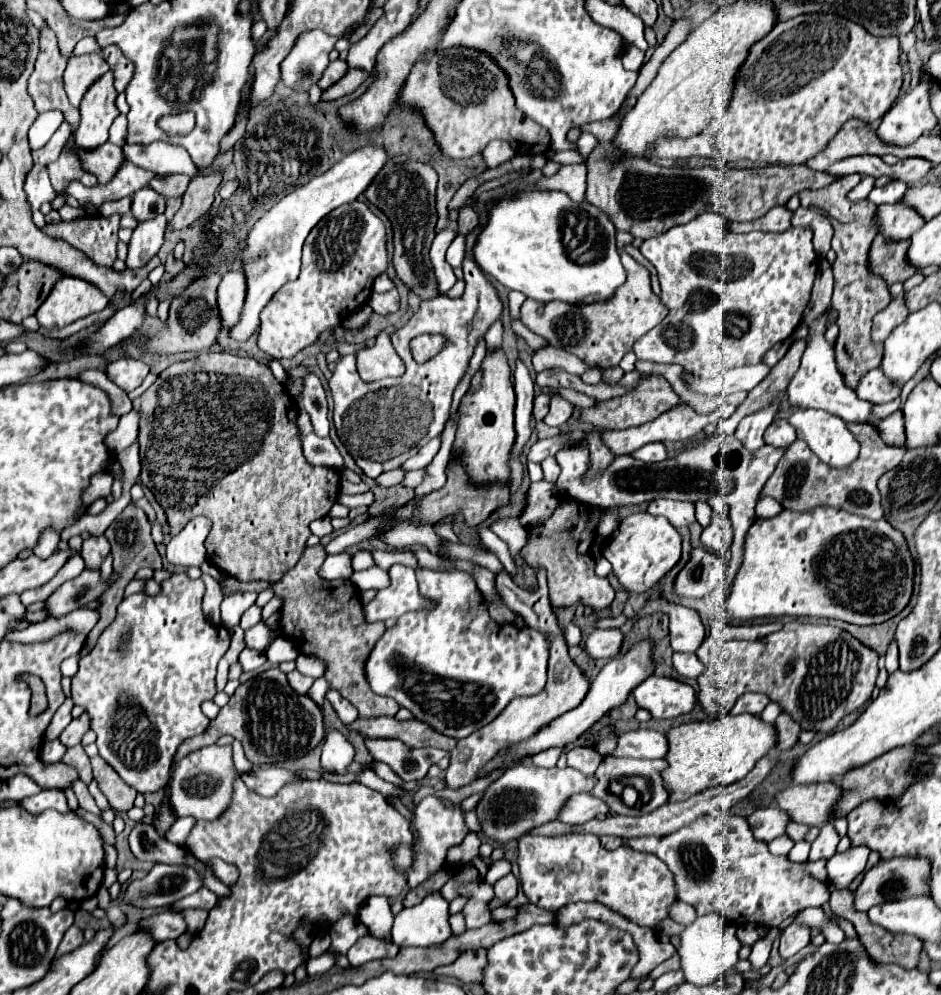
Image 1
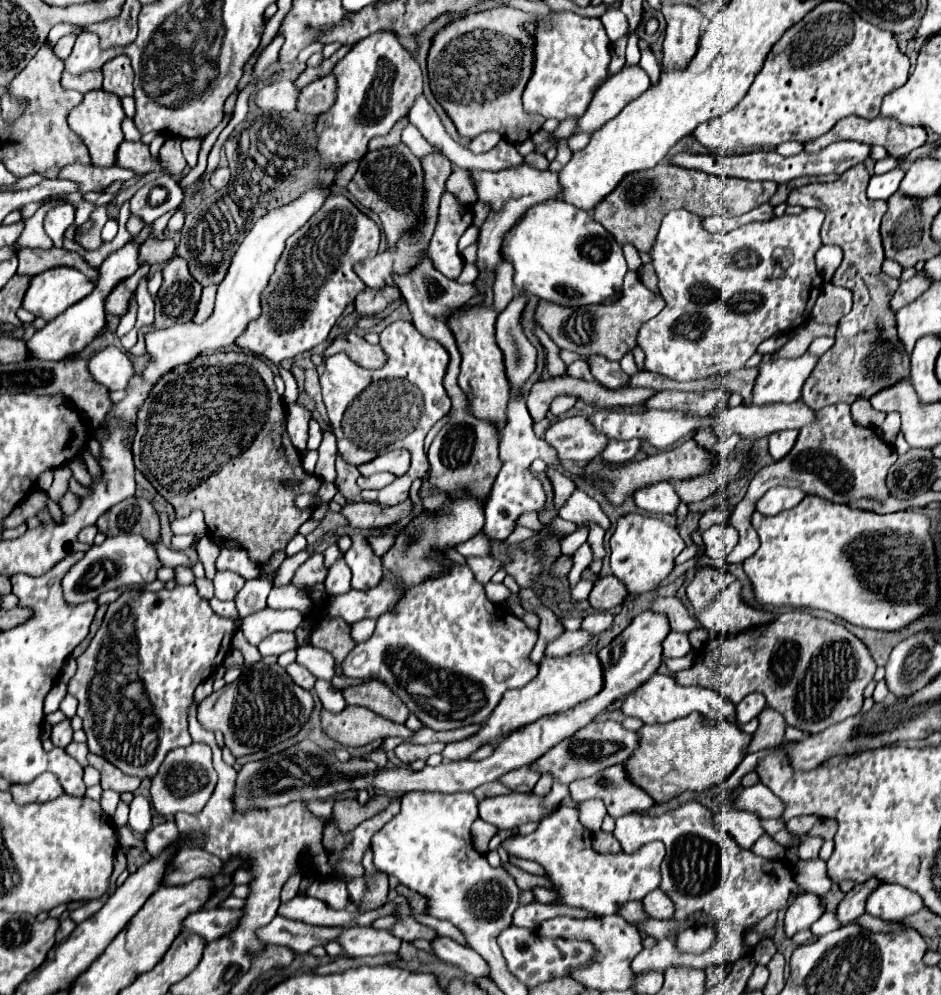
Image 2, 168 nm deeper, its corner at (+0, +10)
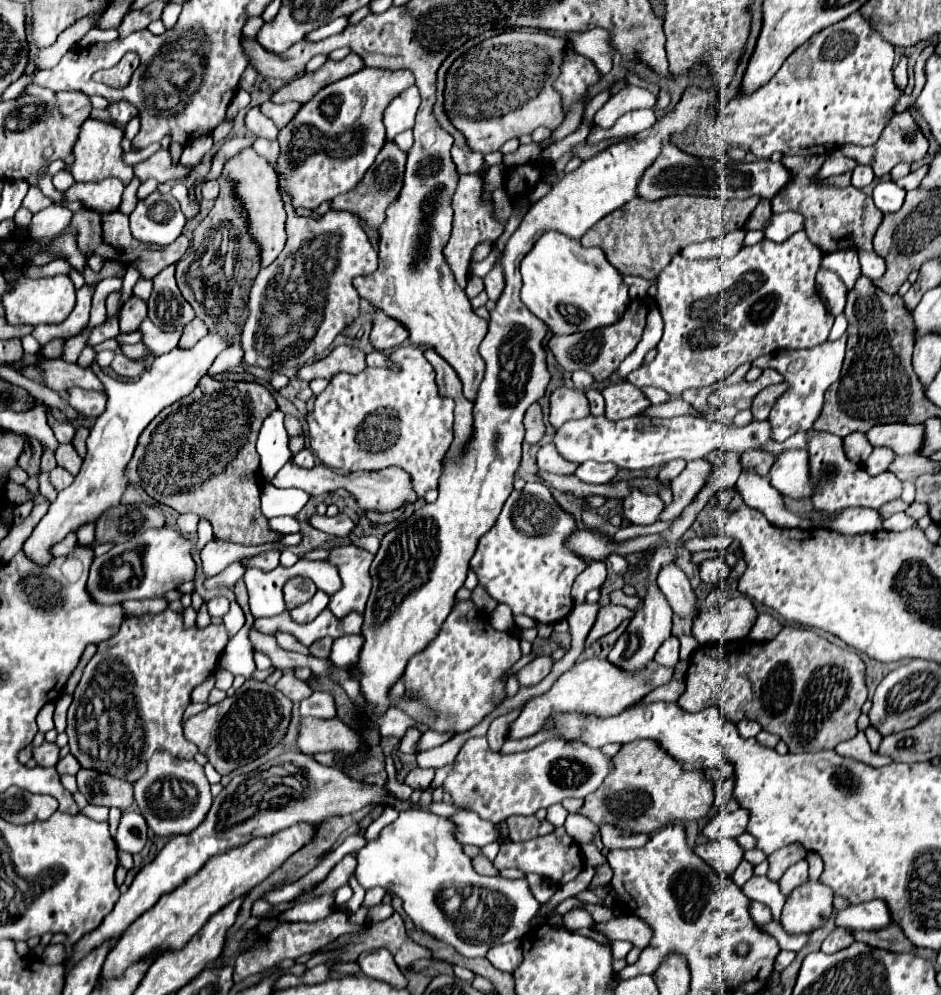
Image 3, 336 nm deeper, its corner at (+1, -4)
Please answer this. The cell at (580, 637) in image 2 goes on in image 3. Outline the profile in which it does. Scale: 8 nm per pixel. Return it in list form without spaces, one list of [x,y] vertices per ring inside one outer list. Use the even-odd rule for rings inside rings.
[[[549,656],[535,658],[533,662],[529,662],[525,668],[517,672],[517,680],[521,686],[535,686],[551,672],[551,666],[553,666],[553,660]]]

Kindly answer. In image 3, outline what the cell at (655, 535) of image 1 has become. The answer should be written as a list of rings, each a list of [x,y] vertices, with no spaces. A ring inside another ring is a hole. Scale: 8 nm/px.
[[[665,566],[657,576],[657,584],[675,616],[679,616],[681,620],[693,620],[699,614],[699,600],[679,566]]]

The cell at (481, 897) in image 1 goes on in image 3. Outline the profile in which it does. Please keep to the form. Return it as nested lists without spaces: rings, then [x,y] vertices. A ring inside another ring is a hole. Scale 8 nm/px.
[[[425,810],[399,812],[399,818],[385,826],[379,838],[367,842],[367,846],[357,852],[355,878],[365,890],[381,886],[397,894],[417,928],[451,944],[465,958],[485,956],[491,944],[525,936],[541,906],[525,880],[477,874],[471,866],[471,858],[463,854],[461,844],[453,836],[453,824]],[[451,896],[455,896],[459,904],[453,912],[447,912],[445,902],[451,900]]]

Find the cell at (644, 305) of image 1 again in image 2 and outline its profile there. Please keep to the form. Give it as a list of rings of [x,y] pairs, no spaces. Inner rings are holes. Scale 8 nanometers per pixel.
[[[628,270],[626,276],[624,276],[624,296],[620,296],[616,302],[612,304],[588,304],[588,308],[564,308],[560,304],[552,304],[552,302],[546,302],[546,300],[540,300],[538,306],[536,306],[536,322],[544,328],[544,332],[556,342],[558,348],[564,348],[564,350],[570,350],[570,352],[576,352],[580,356],[584,354],[602,354],[606,356],[608,360],[622,360],[622,356],[632,350],[636,346],[636,334],[638,334],[638,328],[654,318],[660,310],[664,310],[664,300],[660,294],[648,290],[640,278],[638,278],[638,272],[634,270]]]

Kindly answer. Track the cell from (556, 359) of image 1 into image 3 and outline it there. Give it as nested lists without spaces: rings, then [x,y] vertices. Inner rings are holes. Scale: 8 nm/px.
[[[617,382],[611,384],[603,390],[605,398],[605,416],[609,420],[621,420],[621,418],[631,418],[643,414],[651,402],[647,396],[641,392],[641,388],[631,386],[629,382]]]

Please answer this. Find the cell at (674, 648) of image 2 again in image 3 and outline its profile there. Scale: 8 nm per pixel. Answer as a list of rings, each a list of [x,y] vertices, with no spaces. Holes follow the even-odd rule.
[[[675,636],[667,638],[655,654],[655,662],[661,666],[675,666],[679,660],[679,640]]]

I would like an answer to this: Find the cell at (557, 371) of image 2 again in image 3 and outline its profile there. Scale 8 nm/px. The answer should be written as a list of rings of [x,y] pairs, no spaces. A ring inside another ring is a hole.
[[[557,388],[551,394],[549,420],[555,428],[561,428],[567,420],[587,418],[587,416],[589,416],[589,402],[585,392],[575,388]]]

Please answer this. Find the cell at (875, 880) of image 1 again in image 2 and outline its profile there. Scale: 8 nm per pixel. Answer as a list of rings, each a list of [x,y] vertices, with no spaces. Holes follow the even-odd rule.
[[[866,880],[864,884],[856,884],[838,904],[838,920],[842,924],[848,924],[854,918],[858,918],[860,914],[864,914],[868,892],[872,892],[872,888],[878,888],[878,886],[880,886],[880,880]]]

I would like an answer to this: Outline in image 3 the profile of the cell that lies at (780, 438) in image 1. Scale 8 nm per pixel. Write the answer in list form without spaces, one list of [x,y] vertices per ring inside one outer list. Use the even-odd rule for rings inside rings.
[[[787,450],[777,456],[775,466],[769,472],[771,486],[779,490],[783,496],[793,500],[811,498],[815,488],[811,486],[809,466],[807,466],[807,450]]]

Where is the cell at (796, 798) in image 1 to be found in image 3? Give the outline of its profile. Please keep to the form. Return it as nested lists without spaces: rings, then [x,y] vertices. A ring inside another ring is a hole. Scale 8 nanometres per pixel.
[[[739,808],[735,812],[719,812],[713,820],[707,822],[707,826],[701,830],[701,834],[707,840],[723,840],[723,838],[737,838],[745,832],[749,822],[749,812]]]

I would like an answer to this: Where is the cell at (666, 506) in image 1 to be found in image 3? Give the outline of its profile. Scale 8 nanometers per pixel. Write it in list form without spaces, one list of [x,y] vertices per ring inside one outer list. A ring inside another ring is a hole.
[[[631,488],[623,498],[623,514],[631,524],[653,524],[663,508],[665,504],[655,494],[643,494],[639,488]]]

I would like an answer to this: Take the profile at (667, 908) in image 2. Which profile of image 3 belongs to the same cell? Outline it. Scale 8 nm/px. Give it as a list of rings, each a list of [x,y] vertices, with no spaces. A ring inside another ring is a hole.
[[[625,914],[601,924],[593,922],[589,928],[603,934],[609,940],[629,940],[639,950],[643,950],[651,940],[651,928],[633,914]]]

